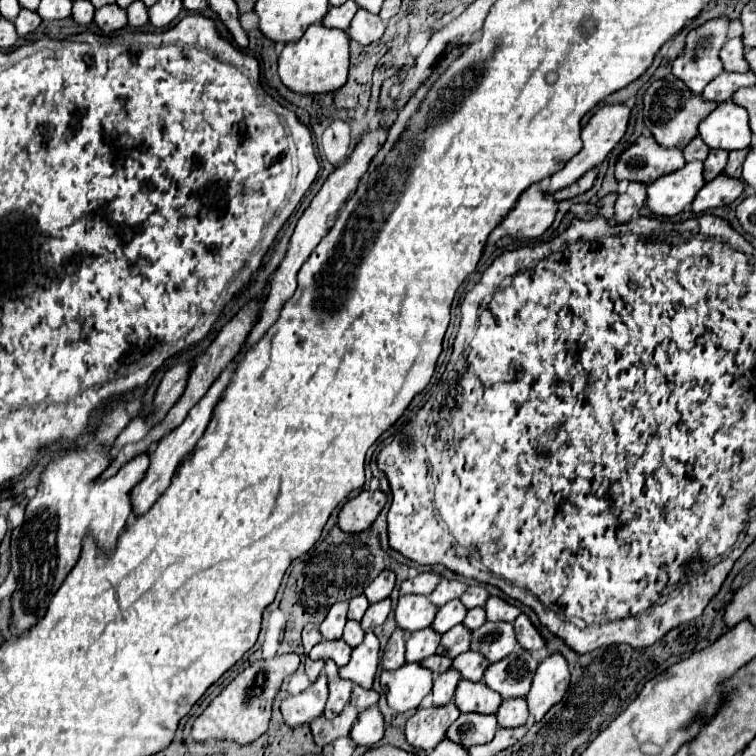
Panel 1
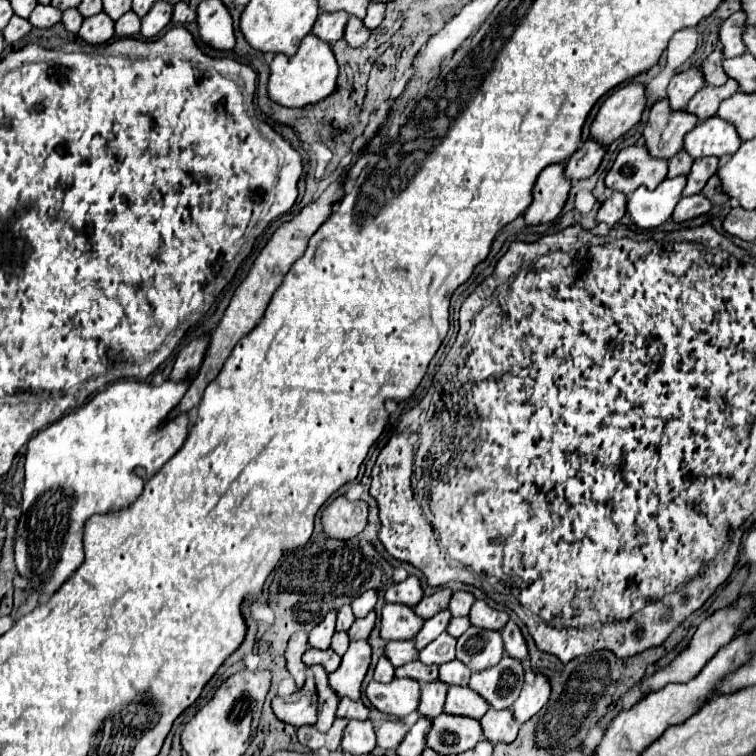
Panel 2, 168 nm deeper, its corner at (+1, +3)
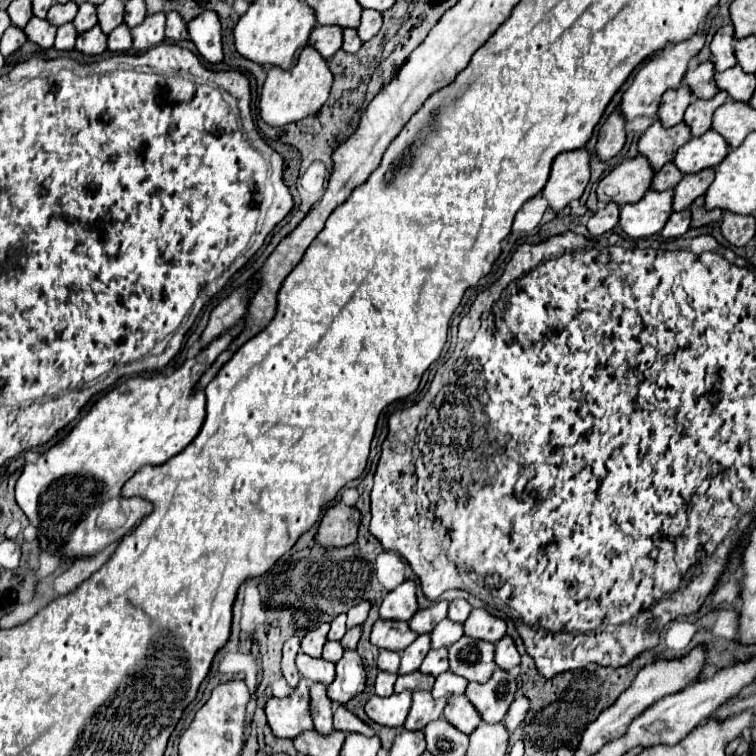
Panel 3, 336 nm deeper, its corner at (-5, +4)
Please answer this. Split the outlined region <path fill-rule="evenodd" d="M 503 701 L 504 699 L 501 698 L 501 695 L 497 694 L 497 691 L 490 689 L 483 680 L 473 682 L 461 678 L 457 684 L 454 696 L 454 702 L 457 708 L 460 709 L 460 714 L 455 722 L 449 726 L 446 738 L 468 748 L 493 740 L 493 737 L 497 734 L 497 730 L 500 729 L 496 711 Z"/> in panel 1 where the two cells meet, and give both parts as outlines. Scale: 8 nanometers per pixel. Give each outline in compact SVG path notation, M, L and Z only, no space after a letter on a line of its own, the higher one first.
M459 680L455 691L454 702L460 712L477 712L484 714L496 714L504 699L497 691L481 681Z
M460 712L459 717L449 726L446 738L472 748L493 740L499 729L497 714Z

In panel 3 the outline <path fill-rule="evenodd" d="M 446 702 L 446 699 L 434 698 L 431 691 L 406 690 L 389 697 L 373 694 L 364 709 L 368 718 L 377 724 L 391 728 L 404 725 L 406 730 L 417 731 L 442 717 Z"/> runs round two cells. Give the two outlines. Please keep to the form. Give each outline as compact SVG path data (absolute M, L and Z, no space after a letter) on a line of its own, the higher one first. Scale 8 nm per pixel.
M413 692L392 693L389 697L373 694L365 703L365 713L369 719L382 726L398 728L406 722L411 709Z
M414 691L411 697L411 709L403 723L406 730L423 730L423 728L443 716L446 699L434 698L431 691Z

